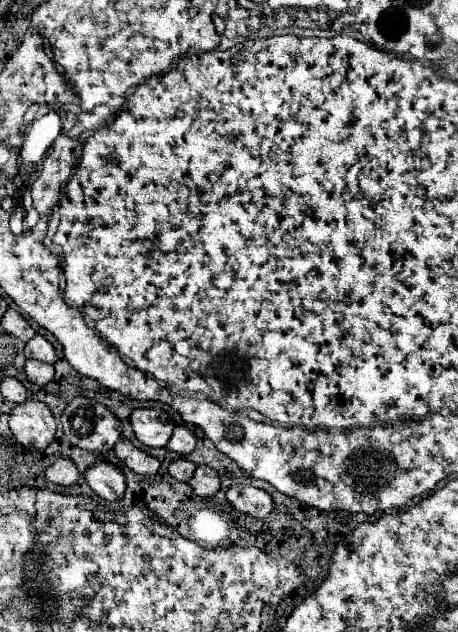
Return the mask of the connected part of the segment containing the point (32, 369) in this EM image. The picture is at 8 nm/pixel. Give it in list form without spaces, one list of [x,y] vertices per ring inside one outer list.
[[[25,361],[23,371],[25,371],[27,379],[33,385],[37,385],[37,387],[45,387],[53,379],[53,375],[55,375],[53,365],[49,365],[49,363],[37,363],[37,361]]]

